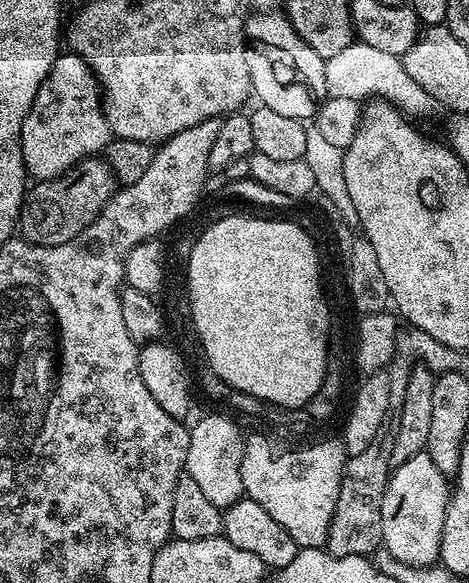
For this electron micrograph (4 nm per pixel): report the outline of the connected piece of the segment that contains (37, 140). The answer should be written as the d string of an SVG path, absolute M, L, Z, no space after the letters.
M59 52L58 58L52 63L52 71L48 71L44 83L40 83L40 91L36 91L36 99L22 124L22 154L29 176L35 182L51 181L53 177L68 172L72 166L79 165L87 157L101 154L111 140L108 119L102 110L100 86L90 65L75 53Z

